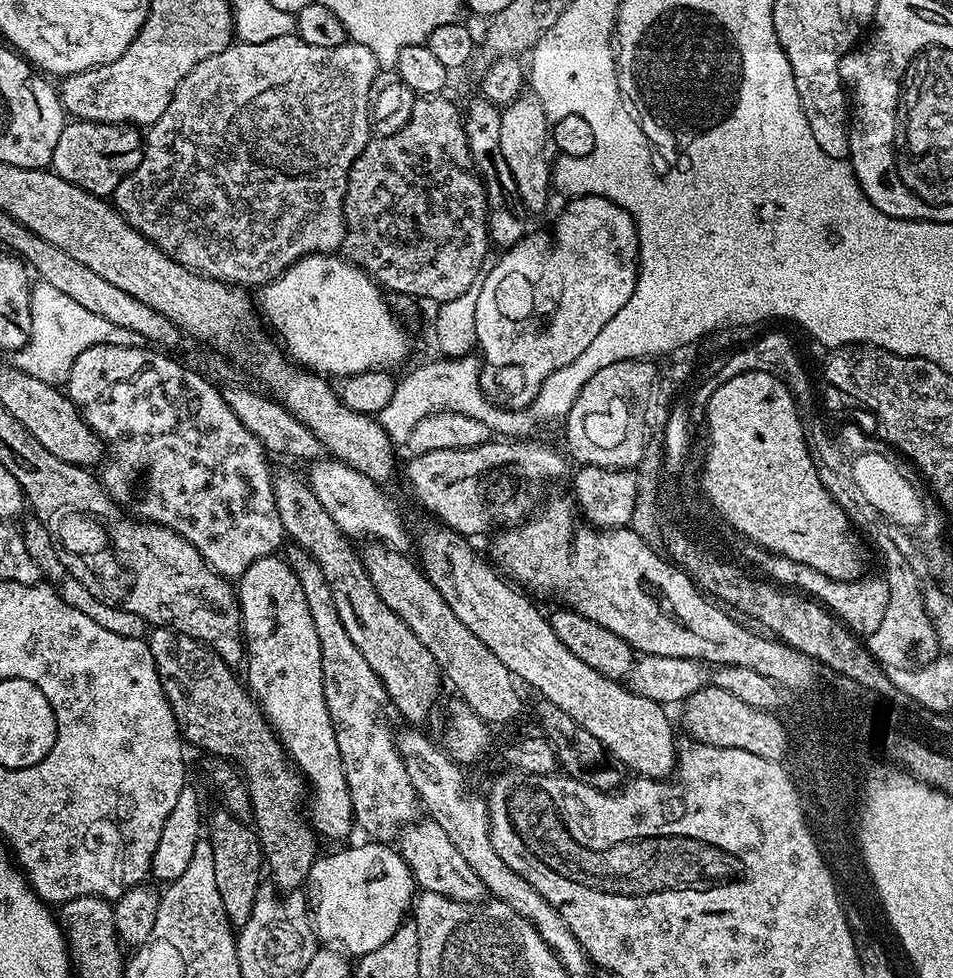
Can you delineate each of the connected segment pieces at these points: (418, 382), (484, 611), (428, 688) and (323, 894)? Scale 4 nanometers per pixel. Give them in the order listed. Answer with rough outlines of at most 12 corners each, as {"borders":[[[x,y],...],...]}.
{"borders":[[[474,354],[435,358],[395,383],[377,413],[401,446],[422,418],[462,413],[506,438],[534,407],[498,407]],[[463,535],[420,536],[424,575],[517,681],[621,765],[671,776],[665,705],[558,642]],[[277,467],[285,537],[326,574],[338,618],[391,707],[420,726],[434,654],[382,602],[307,481]],[[384,842],[317,855],[317,941],[352,958],[404,923],[418,892]]]}

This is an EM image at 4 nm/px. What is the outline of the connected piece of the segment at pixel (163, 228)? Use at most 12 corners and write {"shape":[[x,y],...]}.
{"shape":[[229,44],[116,211],[263,286],[344,242],[375,55]]}

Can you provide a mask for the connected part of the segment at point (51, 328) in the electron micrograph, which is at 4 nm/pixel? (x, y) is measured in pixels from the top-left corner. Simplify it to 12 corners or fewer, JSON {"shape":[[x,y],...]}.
{"shape":[[31,285],[15,367],[63,385],[100,340],[136,340],[62,290]]}

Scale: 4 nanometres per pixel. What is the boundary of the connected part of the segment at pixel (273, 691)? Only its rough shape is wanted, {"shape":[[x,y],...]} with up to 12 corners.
{"shape":[[287,559],[240,575],[246,687],[310,789],[354,832],[322,646]]}

